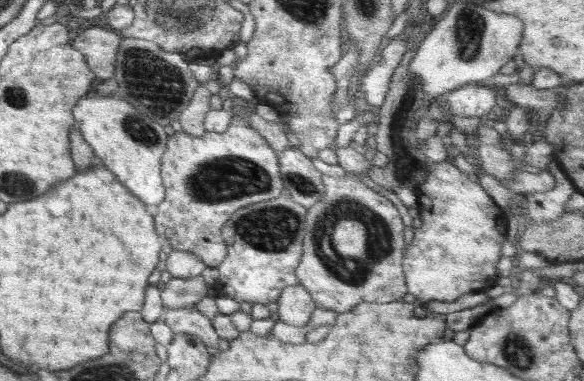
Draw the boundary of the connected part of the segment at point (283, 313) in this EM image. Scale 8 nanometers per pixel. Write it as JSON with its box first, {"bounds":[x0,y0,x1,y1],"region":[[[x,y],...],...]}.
{"bounds":[276,283,316,327],"region":[[[299,283],[284,287],[276,302],[278,321],[297,327],[305,325],[316,308],[312,295]]]}

